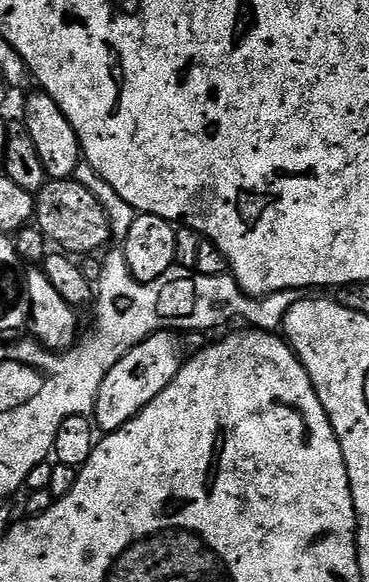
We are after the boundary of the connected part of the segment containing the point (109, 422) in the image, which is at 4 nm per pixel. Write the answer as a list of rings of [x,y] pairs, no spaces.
[[[159,330],[150,334],[141,344],[137,344],[101,380],[101,388],[97,392],[97,400],[93,411],[93,422],[100,431],[120,430],[124,424],[147,407],[155,397],[177,376],[185,361],[180,353],[180,335],[169,330]]]

